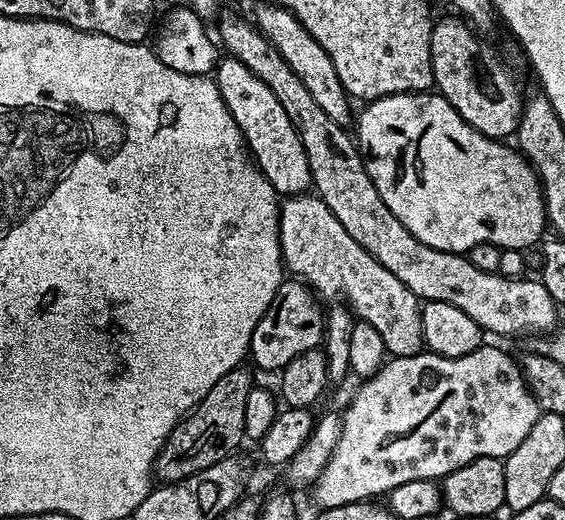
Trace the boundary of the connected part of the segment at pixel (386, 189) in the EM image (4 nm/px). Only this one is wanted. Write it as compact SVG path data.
M437 93L383 95L363 107L366 108L356 115L356 142L364 169L396 221L424 241L424 245L441 251L469 253L476 245L491 243L499 249L525 252L526 247L543 238L542 230L547 230L548 220L542 185L521 151L472 129L446 98Z

